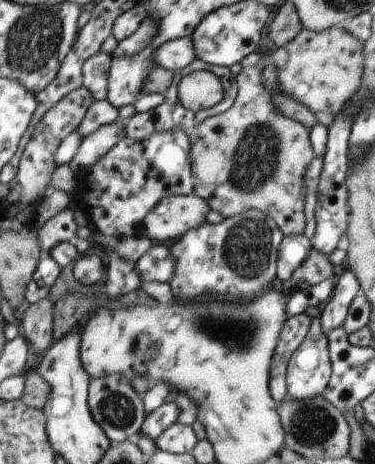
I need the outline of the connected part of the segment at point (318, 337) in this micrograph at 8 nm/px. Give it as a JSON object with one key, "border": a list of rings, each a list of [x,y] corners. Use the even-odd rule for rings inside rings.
{"border":[[[318,316],[310,323],[305,340],[293,352],[285,374],[288,398],[304,400],[320,395],[330,378],[327,338],[320,328]]]}

